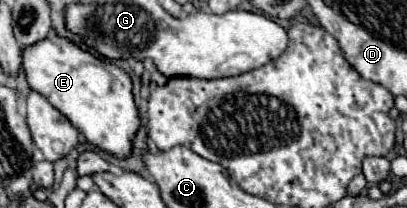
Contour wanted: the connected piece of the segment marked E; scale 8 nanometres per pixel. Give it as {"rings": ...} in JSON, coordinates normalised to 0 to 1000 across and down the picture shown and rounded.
{"rings":[[[120,173],[52,250],[76,433],[115,462],[115,481],[174,577],[209,673],[253,731],[292,760],[322,721],[322,673],[342,615],[342,538],[322,452],[322,375],[278,288],[229,269],[155,173]]]}

